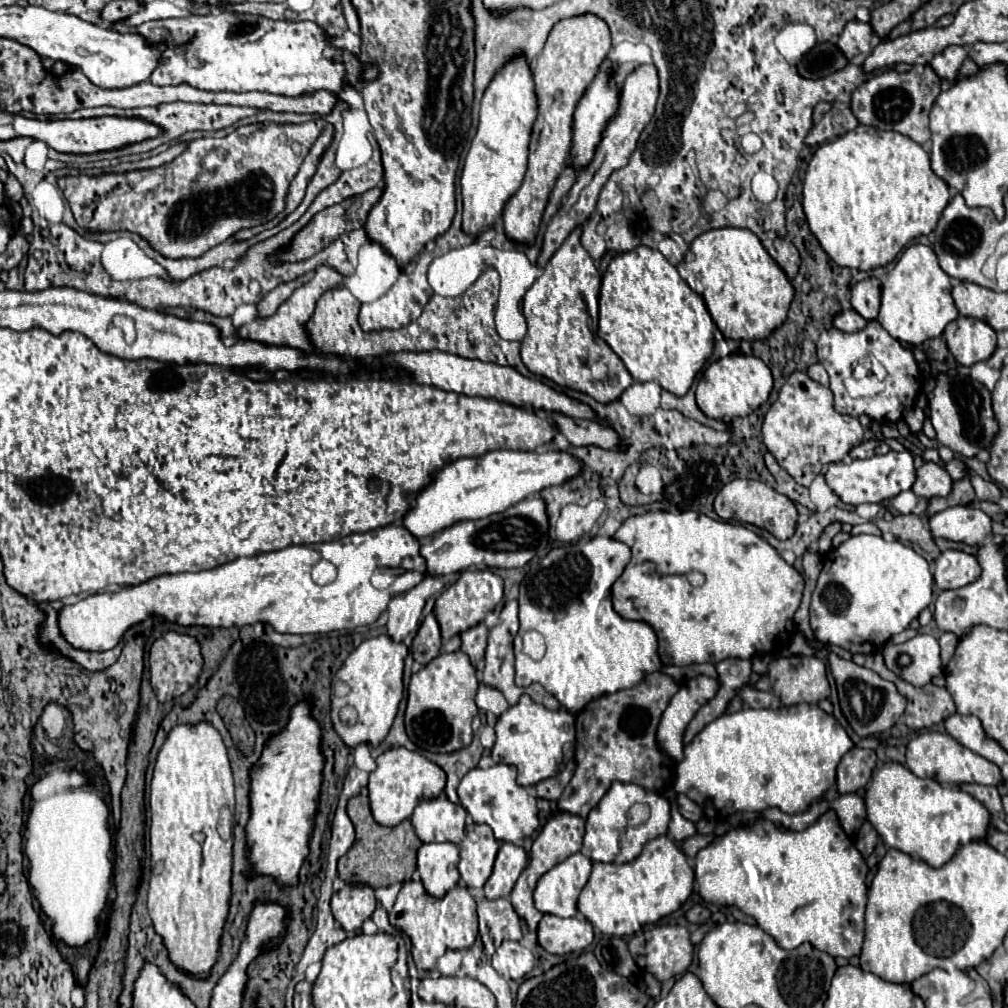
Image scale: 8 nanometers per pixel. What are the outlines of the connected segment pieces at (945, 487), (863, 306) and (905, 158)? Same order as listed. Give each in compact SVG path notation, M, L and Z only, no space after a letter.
M924 463L918 471L916 471L916 481L912 485L912 491L920 497L946 497L952 491L952 477L948 475L948 471L942 465L936 463Z
M868 277L858 281L850 289L850 305L856 313L860 313L864 319L872 321L878 317L880 309L880 281L876 277Z
M858 125L834 143L824 143L814 151L804 179L804 213L810 231L820 241L828 257L850 269L870 271L894 261L908 241L934 231L944 207L950 201L950 187L934 175L930 155L910 137L896 131L880 131L876 127Z

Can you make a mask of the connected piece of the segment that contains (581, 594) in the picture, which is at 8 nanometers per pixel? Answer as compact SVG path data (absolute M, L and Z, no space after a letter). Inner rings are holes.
M592 537L580 543L568 543L554 547L538 565L534 565L524 581L520 583L520 631L514 639L516 655L516 685L526 687L540 683L550 691L570 713L580 711L590 699L604 693L614 693L626 687L634 687L644 675L660 671L662 663L658 657L658 639L654 629L644 621L630 621L620 617L612 607L610 587L622 575L630 561L630 547L614 537ZM526 631L538 631L546 641L546 655L540 661L530 659L522 653L522 635Z

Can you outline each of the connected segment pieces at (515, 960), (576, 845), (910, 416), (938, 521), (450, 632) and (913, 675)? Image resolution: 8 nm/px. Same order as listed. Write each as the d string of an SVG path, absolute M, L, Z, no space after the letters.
M504 941L492 955L492 967L506 979L522 979L534 967L534 955L530 949L516 941Z
M556 811L556 813L552 815L552 819L544 825L542 833L536 837L536 841L534 841L534 845L532 845L532 851L530 851L528 867L522 871L520 879L516 881L516 887L514 887L512 893L510 893L510 901L512 901L512 905L514 905L514 911L518 913L518 917L520 917L522 921L526 921L526 925L528 925L530 931L536 931L536 927L538 927L538 923L540 923L540 919L542 919L542 913L534 907L534 899L532 899L534 887L536 887L538 879L540 879L546 871L550 871L554 865L558 865L558 863L562 863L564 859L568 859L570 855L578 853L580 847L582 847L582 837L584 837L584 819L582 819L582 817L576 817L576 815L570 815L570 813L560 813L560 811Z
M915 406L908 411L904 417L904 420L908 424L908 427L912 433L918 433L922 431L924 419L924 410L918 406Z
M960 505L930 517L930 531L948 541L980 545L992 537L992 519L982 509Z
M466 569L460 579L456 583L452 583L446 591L442 591L442 595L436 599L433 613L436 613L436 619L440 623L440 631L442 631L442 639L450 639L474 625L478 625L480 621L484 621L486 613L490 613L502 599L502 577L488 571L488 569Z
M916 635L902 645L888 645L884 661L892 673L914 687L924 687L932 677L942 673L940 645L932 635Z

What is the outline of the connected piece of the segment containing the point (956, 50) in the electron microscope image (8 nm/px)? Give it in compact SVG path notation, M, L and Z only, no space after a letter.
M950 45L942 53L934 55L934 59L930 61L930 67L936 71L936 75L940 79L952 83L956 79L956 75L958 75L958 71L960 71L966 57L968 57L968 53L966 53L964 47Z

